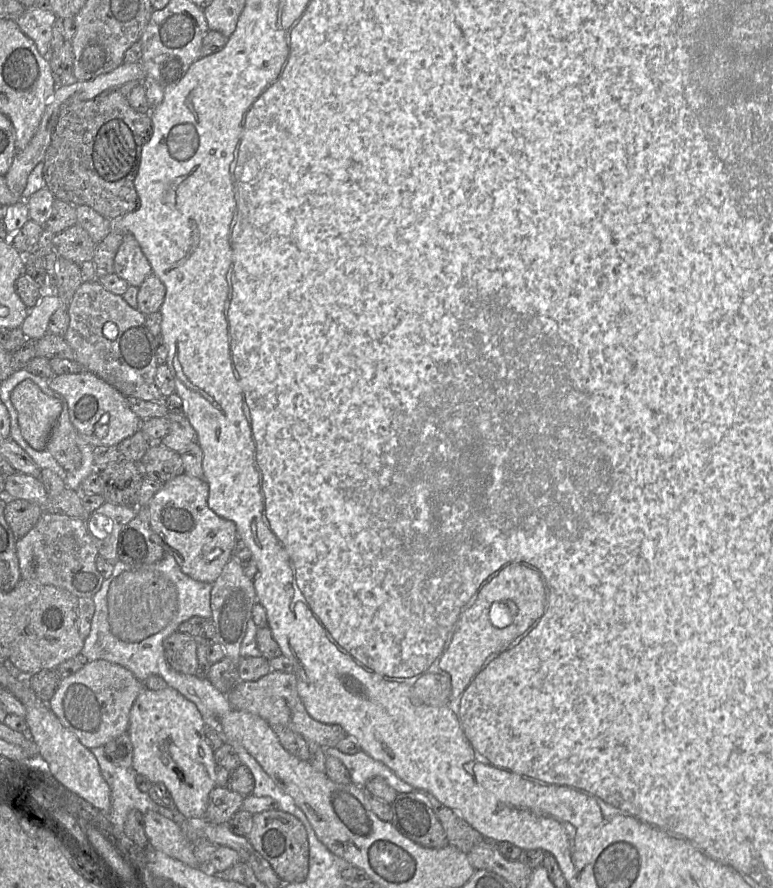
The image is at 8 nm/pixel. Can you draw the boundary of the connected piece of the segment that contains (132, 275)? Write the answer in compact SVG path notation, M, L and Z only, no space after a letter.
M125 234L115 256L114 273L130 286L140 287L152 274L151 264L132 234Z

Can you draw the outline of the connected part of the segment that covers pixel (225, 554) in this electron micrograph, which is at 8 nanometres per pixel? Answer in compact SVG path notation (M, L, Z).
M183 473L162 483L148 504L150 525L159 543L176 560L184 574L195 581L213 584L233 555L238 541L235 524L218 516L208 506L209 485Z

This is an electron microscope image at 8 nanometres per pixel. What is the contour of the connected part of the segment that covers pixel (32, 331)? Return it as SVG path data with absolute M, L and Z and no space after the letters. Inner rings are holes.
M44 292L40 301L29 308L20 329L27 339L40 339L48 333L48 323L52 314L60 307L56 293Z

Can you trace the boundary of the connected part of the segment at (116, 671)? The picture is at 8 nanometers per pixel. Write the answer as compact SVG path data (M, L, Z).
M95 660L73 675L61 678L48 706L65 728L73 732L85 747L92 749L105 746L128 732L130 710L144 688L143 682L123 666Z

